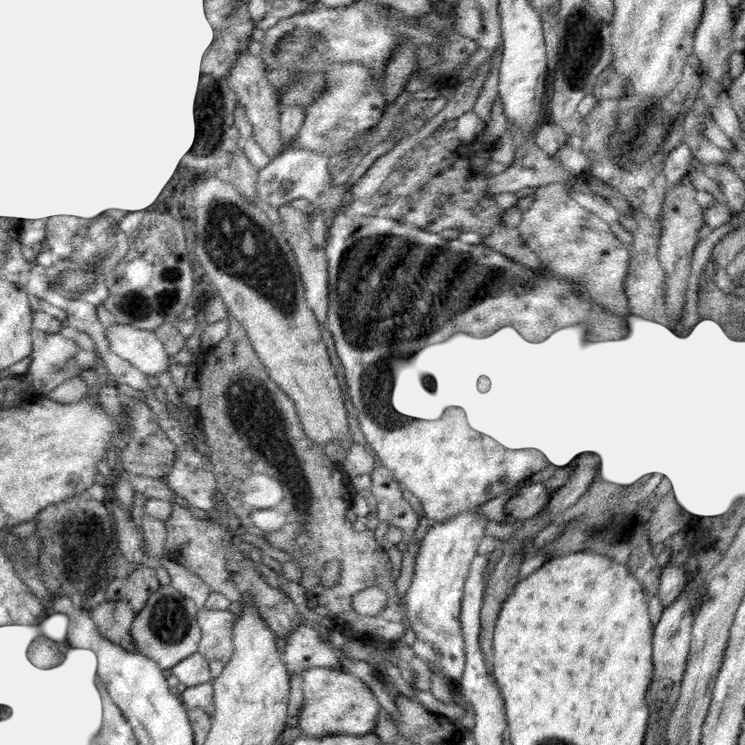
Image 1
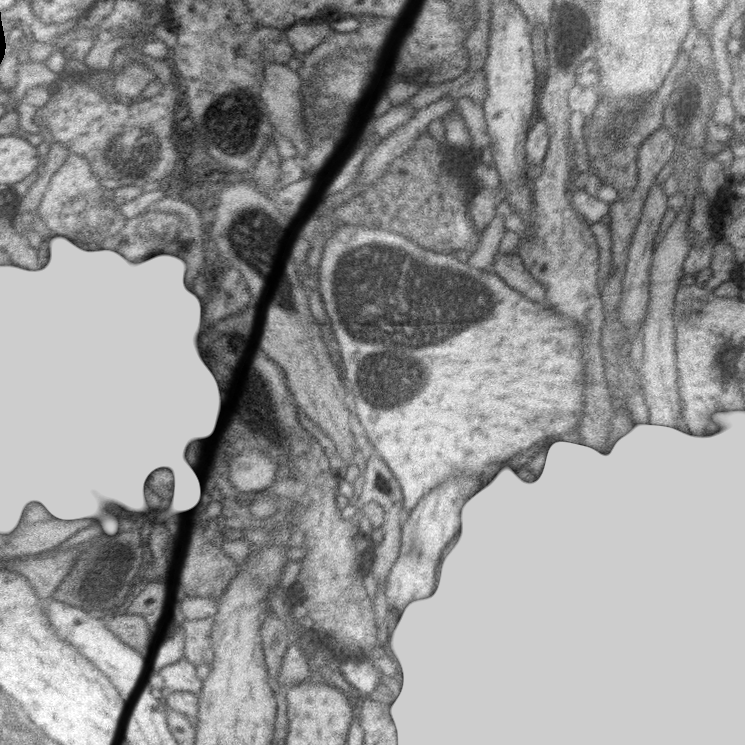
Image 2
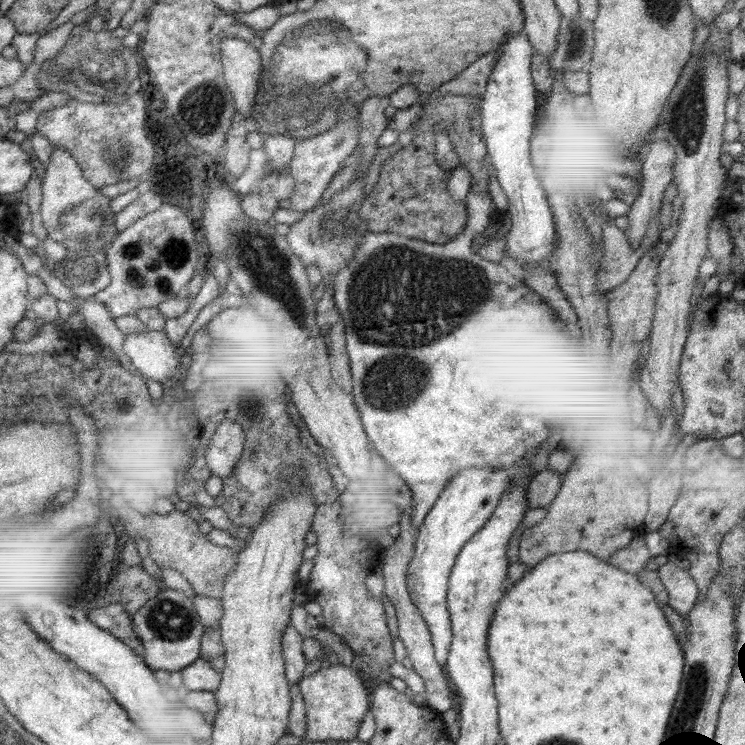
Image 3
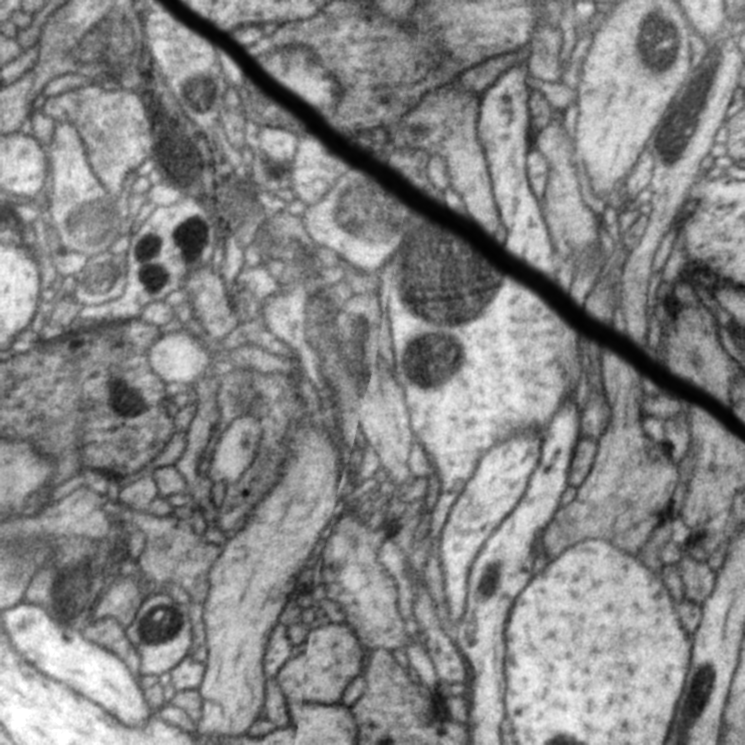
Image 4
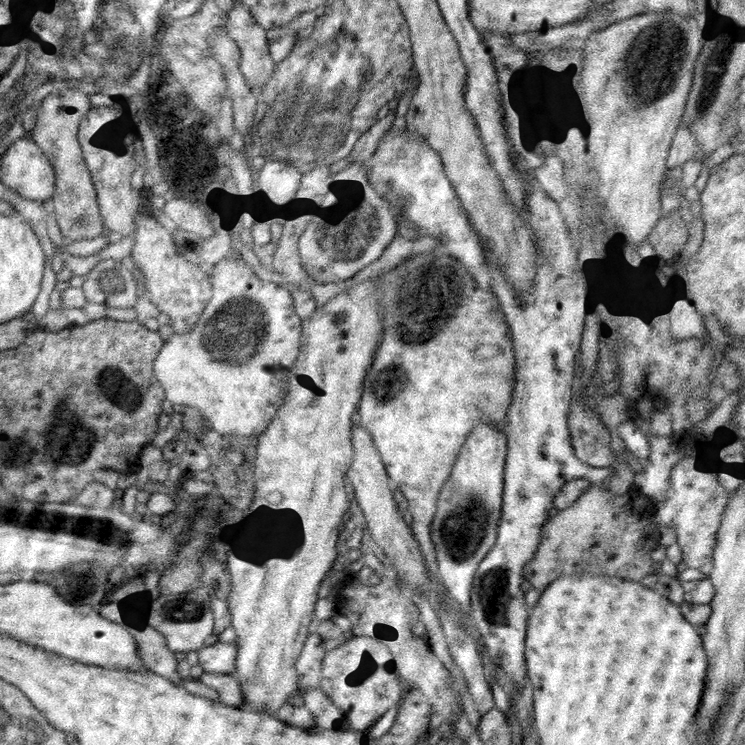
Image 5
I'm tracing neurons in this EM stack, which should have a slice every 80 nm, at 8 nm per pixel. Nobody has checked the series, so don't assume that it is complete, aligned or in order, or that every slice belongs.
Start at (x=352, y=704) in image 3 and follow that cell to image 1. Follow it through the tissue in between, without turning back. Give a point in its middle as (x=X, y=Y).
(x=339, y=704)

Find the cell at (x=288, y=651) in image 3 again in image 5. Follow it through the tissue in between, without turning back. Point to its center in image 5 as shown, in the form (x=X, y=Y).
(x=308, y=664)

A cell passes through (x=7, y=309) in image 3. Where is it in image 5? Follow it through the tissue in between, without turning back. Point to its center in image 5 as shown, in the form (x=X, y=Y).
(x=1, y=277)

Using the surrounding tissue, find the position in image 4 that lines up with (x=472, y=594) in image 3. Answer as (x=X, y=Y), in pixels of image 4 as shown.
(x=492, y=574)

